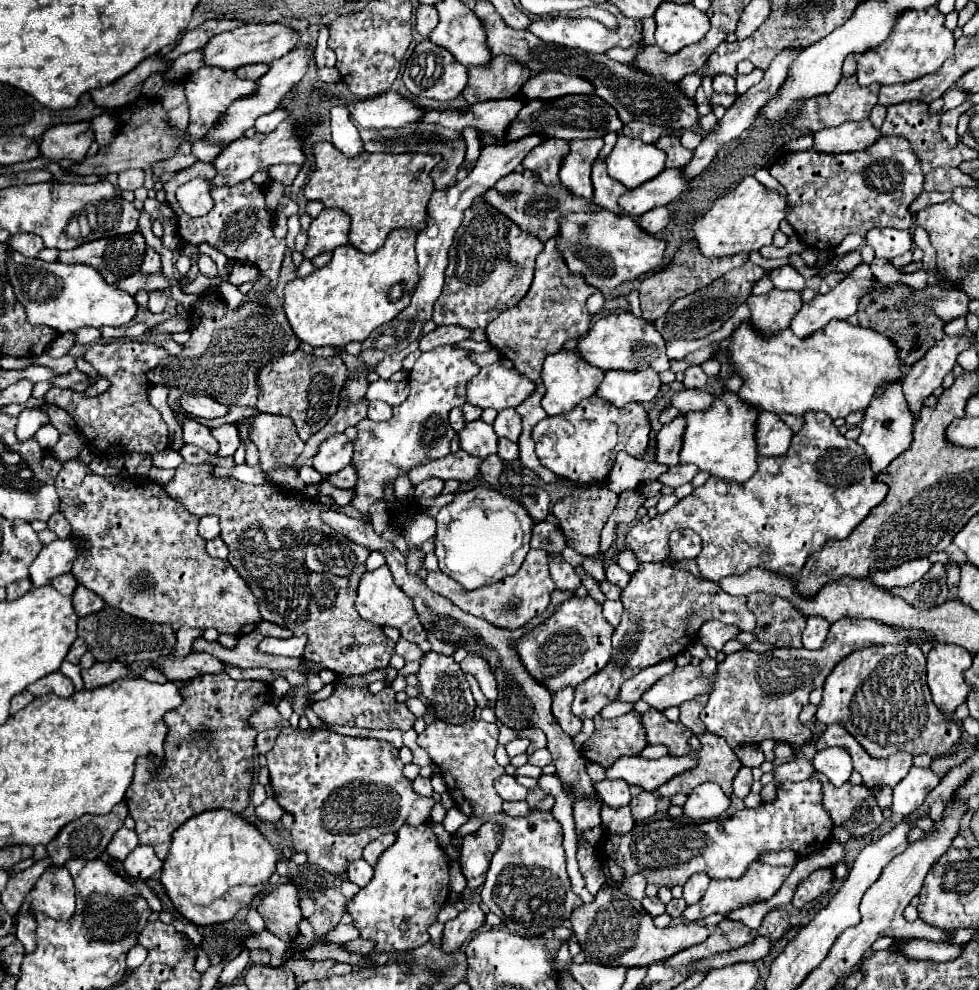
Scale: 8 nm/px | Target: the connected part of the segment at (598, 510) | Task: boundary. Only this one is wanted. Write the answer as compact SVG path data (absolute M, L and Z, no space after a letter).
M571 483L571 485L573 485L573 489L571 489L569 497L555 503L553 515L557 517L557 523L565 533L567 545L571 549L575 549L577 553L581 553L583 557L589 557L589 555L595 555L599 551L601 529L617 505L617 493L609 491L605 485L593 485L587 489L581 487L579 483Z

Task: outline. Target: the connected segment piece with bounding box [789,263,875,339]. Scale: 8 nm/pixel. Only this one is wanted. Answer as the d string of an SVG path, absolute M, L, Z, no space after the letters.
M861 263L861 265L859 265L855 271L851 271L851 273L845 277L845 281L841 281L833 291L829 291L829 293L825 293L825 295L815 295L811 301L803 303L801 309L797 311L797 315L793 317L789 329L791 329L797 337L803 339L803 337L809 337L809 335L813 335L815 331L823 329L823 327L825 327L829 321L833 321L833 319L847 319L849 315L853 315L853 313L857 311L859 299L865 295L865 287L871 289L873 279L875 279L875 277L873 277L869 265Z

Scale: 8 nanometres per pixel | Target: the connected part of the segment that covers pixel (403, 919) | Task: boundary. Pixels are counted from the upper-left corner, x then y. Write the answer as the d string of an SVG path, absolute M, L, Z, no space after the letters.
M425 823L421 827L401 827L397 831L397 841L387 847L375 865L375 875L367 887L363 887L357 897L347 905L347 911L353 915L353 925L361 931L363 939L375 939L377 951L413 951L429 941L429 925L437 921L439 909L449 899L449 859L441 851L437 837L433 835L431 827Z

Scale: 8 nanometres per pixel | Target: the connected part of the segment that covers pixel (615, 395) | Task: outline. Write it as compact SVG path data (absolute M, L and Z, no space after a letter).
M607 371L603 383L599 385L597 395L611 401L617 407L623 407L631 401L647 403L657 397L661 389L659 375L649 371Z

